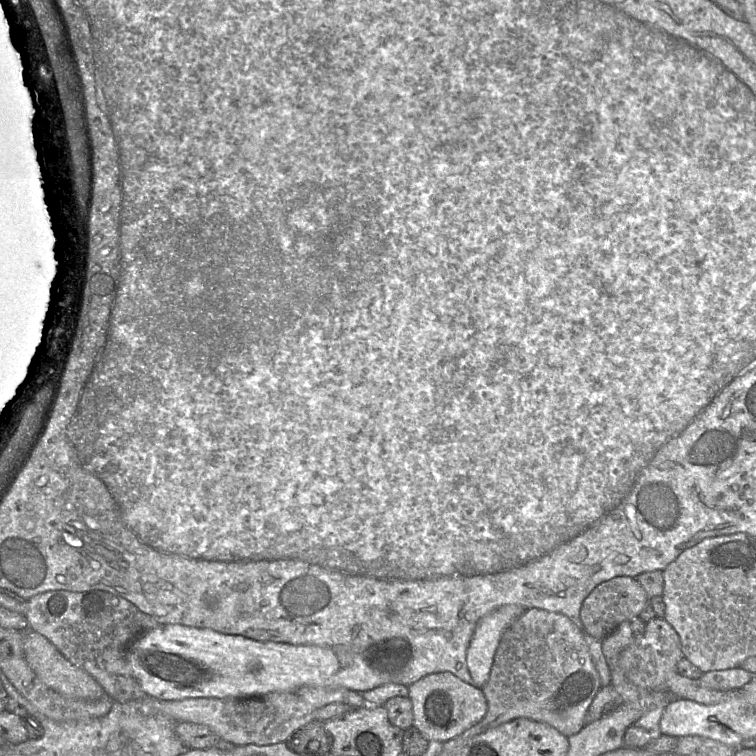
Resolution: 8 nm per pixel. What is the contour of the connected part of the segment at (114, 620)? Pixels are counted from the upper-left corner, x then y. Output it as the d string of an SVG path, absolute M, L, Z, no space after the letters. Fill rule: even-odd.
M52 590L37 594L27 602L28 630L36 631L47 638L66 659L92 676L114 701L129 702L148 697L132 676L126 653L134 640L160 626L152 616L142 612L128 600L102 590L86 592Z

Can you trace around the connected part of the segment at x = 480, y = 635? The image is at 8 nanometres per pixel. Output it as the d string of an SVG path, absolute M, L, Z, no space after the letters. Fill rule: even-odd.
M507 604L478 621L466 652L467 667L475 686L482 688L487 683L503 632L524 610L519 605Z

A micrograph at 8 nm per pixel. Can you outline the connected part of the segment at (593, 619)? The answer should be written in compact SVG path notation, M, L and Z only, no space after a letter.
M617 576L596 586L585 598L580 609L580 620L585 632L601 641L620 623L638 617L648 603L645 590L634 577Z

